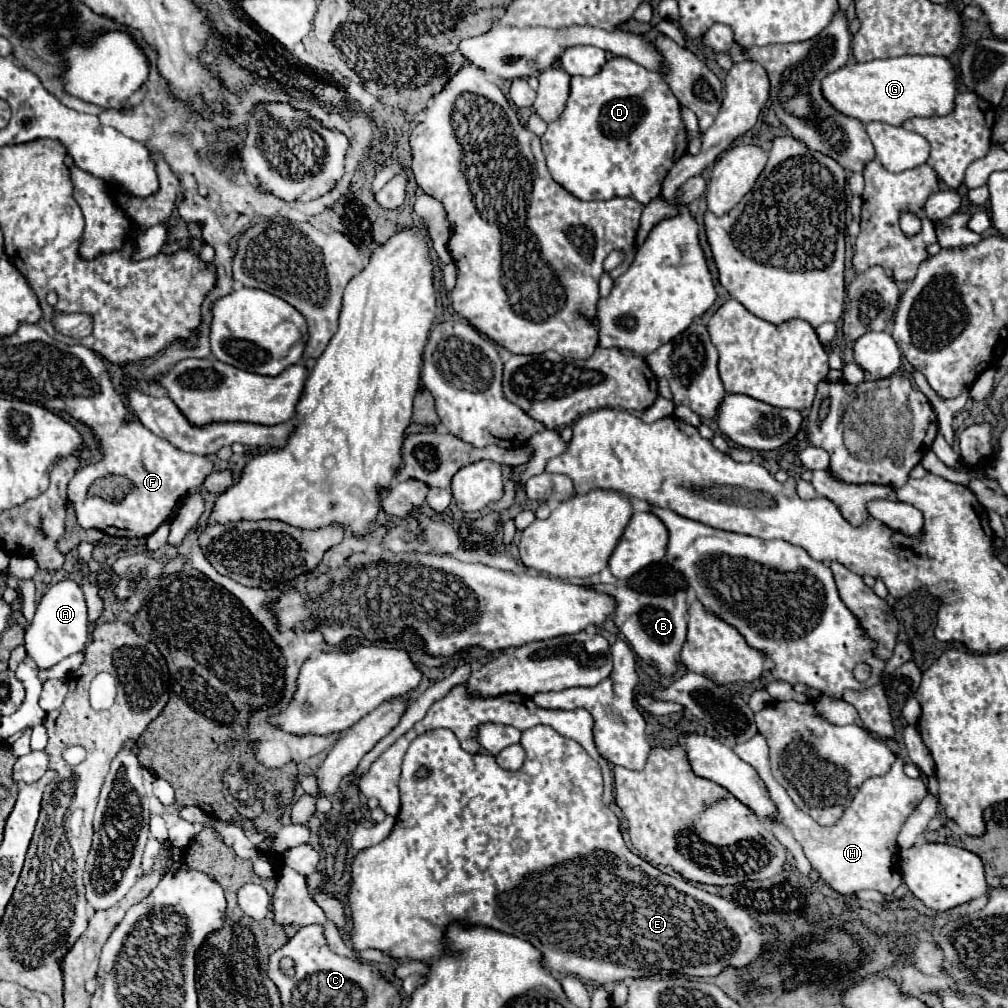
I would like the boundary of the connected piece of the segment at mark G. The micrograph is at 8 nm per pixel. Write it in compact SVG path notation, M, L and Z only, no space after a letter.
M902 55L868 63L848 63L822 81L822 93L838 111L856 117L862 123L884 121L902 125L912 117L944 117L952 113L956 107L958 83L956 71L946 57Z

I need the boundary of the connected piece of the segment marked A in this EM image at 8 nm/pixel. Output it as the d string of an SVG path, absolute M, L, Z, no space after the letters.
M60 579L54 583L36 607L34 621L26 631L24 643L28 651L28 659L36 663L38 669L50 669L68 655L84 651L88 643L88 619L86 619L86 601L80 585L72 579Z

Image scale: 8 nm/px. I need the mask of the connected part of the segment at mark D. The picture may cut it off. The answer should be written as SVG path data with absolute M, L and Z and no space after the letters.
M612 57L596 75L572 77L566 109L556 121L548 123L540 141L552 179L574 197L582 201L632 197L646 205L660 197L662 179L676 159L686 153L684 137L686 133L678 99L674 99L674 93L662 83L662 75L648 71L626 57Z

